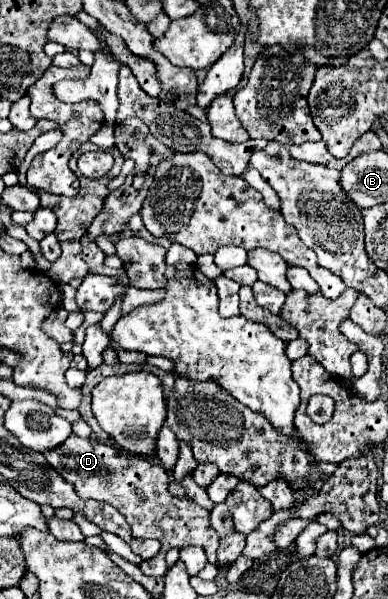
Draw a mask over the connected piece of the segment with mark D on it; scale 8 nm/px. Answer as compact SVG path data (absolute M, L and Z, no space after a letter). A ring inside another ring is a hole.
M74 433L66 439L66 443L56 447L56 451L48 451L44 457L60 475L64 475L64 479L68 479L68 483L76 487L76 493L82 499L96 499L114 505L126 517L128 525L132 527L132 535L154 537L162 543L160 555L140 565L144 575L154 579L164 577L168 569L164 563L164 553L172 547L182 549L186 545L200 545L206 551L208 561L220 569L216 559L220 537L210 527L210 513L198 503L192 503L192 499L176 499L168 491L168 475L156 459L136 457L120 451L118 447L104 445L96 439L82 439Z

